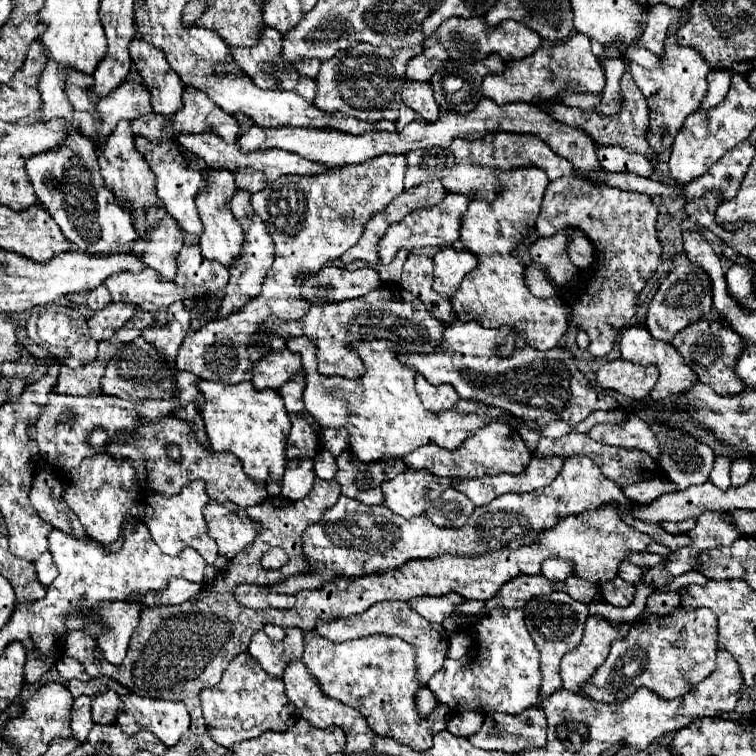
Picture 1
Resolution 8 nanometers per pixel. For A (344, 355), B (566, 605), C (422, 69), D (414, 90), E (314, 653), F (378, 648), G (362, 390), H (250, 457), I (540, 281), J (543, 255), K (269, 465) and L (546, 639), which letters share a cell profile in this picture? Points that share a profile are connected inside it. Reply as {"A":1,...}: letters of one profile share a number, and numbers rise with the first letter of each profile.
{"A":1,"B":2,"C":3,"D":4,"E":5,"F":5,"G":6,"H":7,"I":8,"J":9,"K":7,"L":2}

